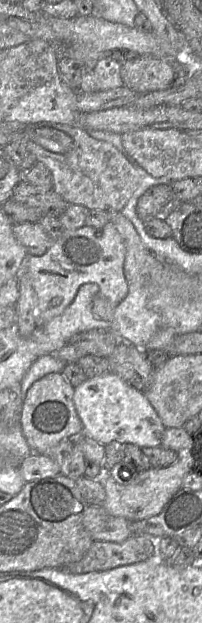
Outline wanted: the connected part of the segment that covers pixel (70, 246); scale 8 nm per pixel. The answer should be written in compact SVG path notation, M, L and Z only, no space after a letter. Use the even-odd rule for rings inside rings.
M110 221L101 228L83 226L76 230L64 230L43 255L27 256L24 273L30 278L37 297L37 327L62 314L73 302L79 288L87 283L97 284L101 294L115 310L128 294L124 262L123 240Z

